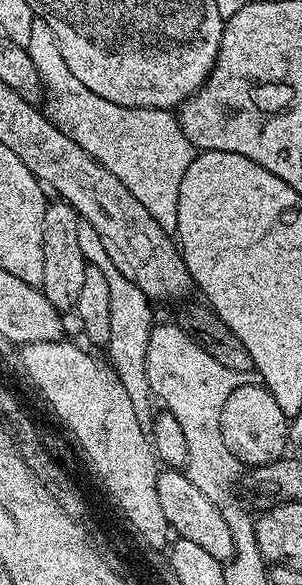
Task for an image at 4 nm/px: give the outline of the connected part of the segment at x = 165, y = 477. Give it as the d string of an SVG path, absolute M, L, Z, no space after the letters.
M179 468L160 469L157 480L157 496L161 500L161 508L165 511L165 520L176 529L178 537L190 538L193 544L201 544L213 560L224 564L230 563L234 554L233 532L229 532L229 524L225 524L223 511L213 504L210 494L201 492L193 480Z

